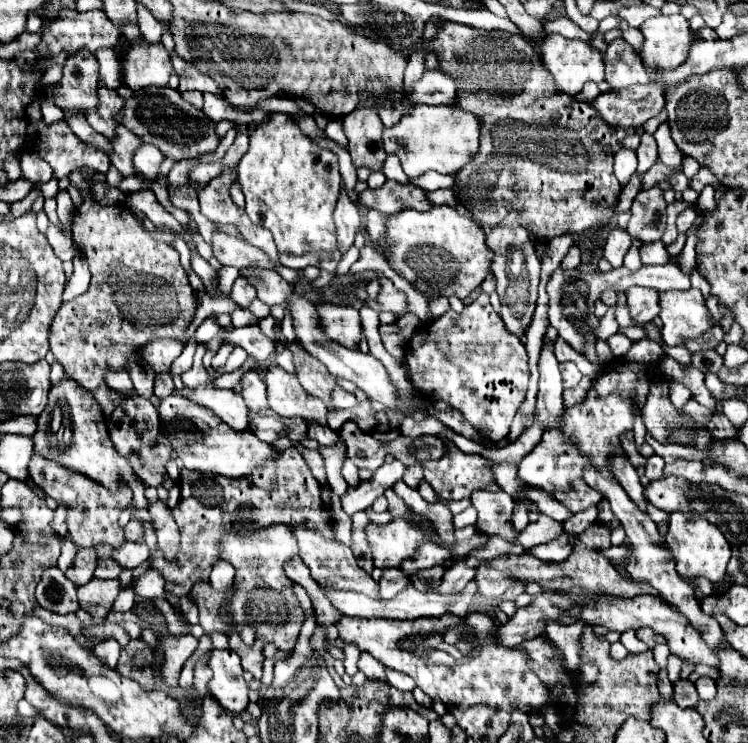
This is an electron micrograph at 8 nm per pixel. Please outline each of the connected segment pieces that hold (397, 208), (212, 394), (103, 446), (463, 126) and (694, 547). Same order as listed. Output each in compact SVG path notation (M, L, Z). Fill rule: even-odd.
M387 180L381 188L377 190L365 190L363 194L359 194L359 202L367 208L379 210L385 216L403 212L407 208L419 210L419 212L427 212L433 208L433 204L427 198L427 192L419 186L413 184L399 184L393 180Z
M213 384L197 386L195 390L183 388L181 394L209 410L213 410L223 422L227 422L233 430L249 430L249 410L243 398L233 390L219 390Z
M75 390L69 392L71 398L61 398L69 408L67 408L67 414L81 414L81 416L73 416L73 442L71 442L71 450L67 454L61 456L61 464L67 466L67 458L71 460L69 466L73 466L75 472L79 474L85 474L87 478L99 482L101 486L105 486L107 490L113 490L113 492L119 492L123 486L127 486L131 492L133 492L133 498L137 500L139 508L141 510L149 510L149 500L145 498L145 486L143 482L139 482L139 478L133 474L133 468L131 464L121 458L109 436L107 436L107 428L105 428L105 422L103 422L103 416L99 414L99 406L95 406L95 400L83 400L83 398L91 398L91 394L87 394L85 390Z
M413 106L411 112L403 114L397 126L383 132L383 142L387 154L397 154L401 158L401 166L411 178L417 178L427 170L435 170L439 174L457 174L477 156L481 128L481 118L455 106ZM393 140L397 140L401 146L393 146Z
M675 512L669 518L669 530L665 534L665 546L673 552L677 562L677 572L681 578L703 576L713 584L721 582L727 574L727 562L731 558L731 546L725 540L723 532L705 518L687 520L687 516Z

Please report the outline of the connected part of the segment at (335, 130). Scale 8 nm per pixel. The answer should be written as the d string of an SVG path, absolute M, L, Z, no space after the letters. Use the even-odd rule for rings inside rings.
M340 118L330 119L325 128L325 135L331 140L338 142L340 145L346 146L348 143L344 134L342 119Z

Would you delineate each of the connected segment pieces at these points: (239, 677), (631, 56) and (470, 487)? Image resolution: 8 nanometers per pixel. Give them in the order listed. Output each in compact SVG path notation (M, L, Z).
M209 650L209 668L213 670L213 678L209 680L209 694L229 712L241 712L247 698L247 684L243 680L243 668L239 664L239 656L233 650Z
M621 38L613 40L605 50L605 80L615 86L615 80L629 80L629 84L647 84L649 74L639 54L635 54Z
M447 440L447 446L449 446L449 452L445 458L441 458L439 462L423 464L425 480L431 484L435 492L439 492L443 498L449 498L449 500L461 500L461 498L469 498L473 490L489 490L489 492L501 490L501 486L493 478L491 468L485 466L485 458L481 454L465 454L449 440Z

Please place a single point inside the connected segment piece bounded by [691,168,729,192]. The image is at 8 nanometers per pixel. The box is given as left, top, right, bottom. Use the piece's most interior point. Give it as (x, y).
(704, 176)

